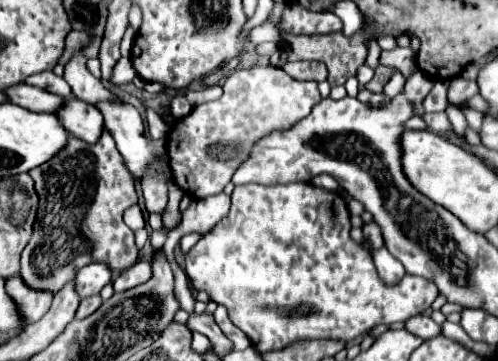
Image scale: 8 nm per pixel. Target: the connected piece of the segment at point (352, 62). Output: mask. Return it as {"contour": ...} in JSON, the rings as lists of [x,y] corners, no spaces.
{"contour":[[[360,29],[352,37],[344,37],[344,33],[330,33],[330,35],[300,35],[300,37],[288,37],[282,33],[286,41],[286,53],[290,61],[324,61],[328,67],[328,81],[332,87],[344,85],[348,77],[356,75],[356,69],[366,61],[366,45],[364,37],[370,35],[366,29]]]}

